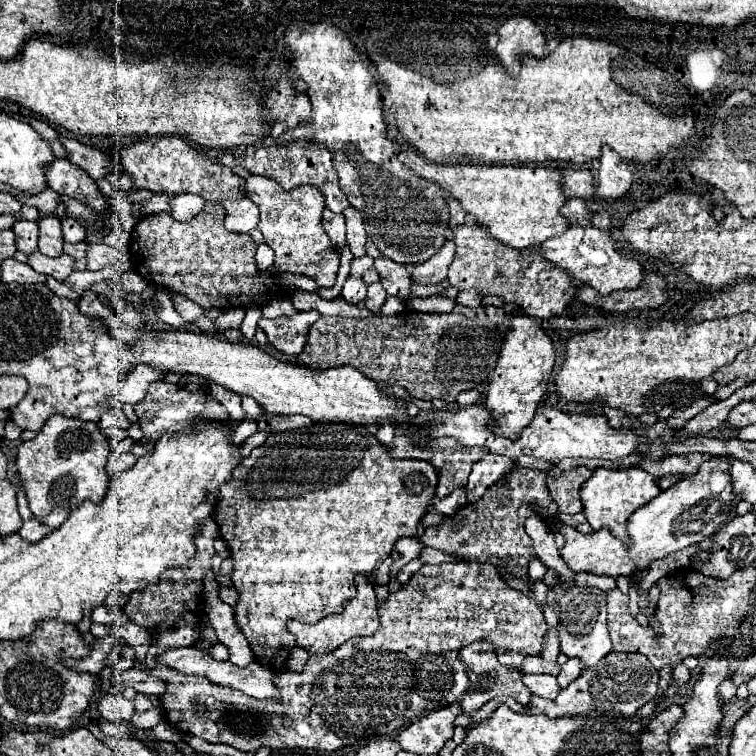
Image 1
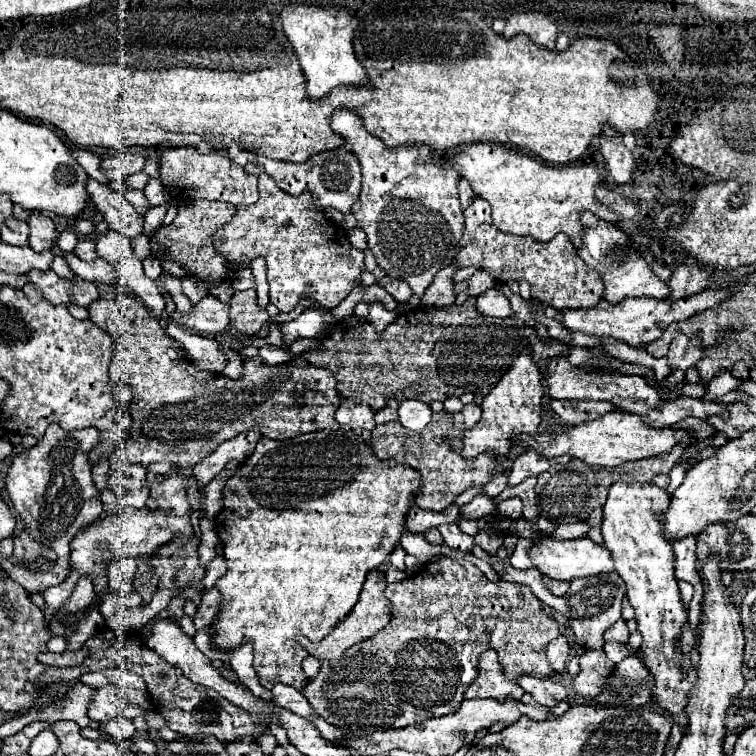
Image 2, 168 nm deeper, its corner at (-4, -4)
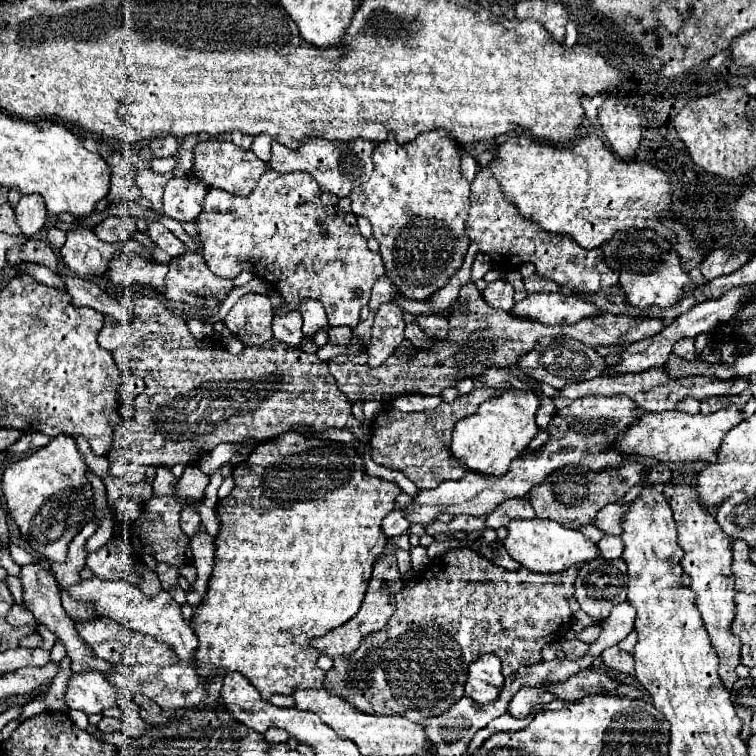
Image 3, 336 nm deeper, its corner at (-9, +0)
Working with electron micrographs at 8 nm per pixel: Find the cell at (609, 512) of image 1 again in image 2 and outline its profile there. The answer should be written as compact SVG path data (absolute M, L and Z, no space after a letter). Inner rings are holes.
M617 482L609 488L609 496L603 506L601 534L605 538L605 548L613 556L615 570L627 584L627 600L635 610L635 620L643 636L641 662L655 680L653 698L665 712L673 716L675 724L679 724L681 732L685 734L687 718L681 718L681 714L687 706L687 696L697 672L691 664L691 658L681 654L681 628L687 622L687 608L681 600L675 578L675 554L661 524L669 502L671 498L667 490L655 484Z

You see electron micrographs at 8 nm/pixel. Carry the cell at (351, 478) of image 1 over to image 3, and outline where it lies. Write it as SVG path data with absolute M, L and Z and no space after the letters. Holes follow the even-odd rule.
M298 432L280 434L276 440L260 442L246 460L242 460L232 470L234 490L218 502L218 516L220 516L220 532L216 536L216 556L214 556L214 572L210 578L208 594L204 596L204 604L192 618L192 628L198 636L198 652L196 652L196 672L202 680L208 680L216 674L218 668L224 670L238 670L244 674L262 694L264 700L270 700L272 694L292 694L294 688L322 688L324 686L324 670L316 666L318 652L310 646L310 640L318 634L326 634L344 622L348 622L360 608L362 598L366 594L372 566L376 558L384 552L388 538L382 532L382 520L394 510L396 496L402 492L396 482L388 482L382 478L368 476L362 468L362 456L354 450L352 444L342 444L334 440L320 440L320 438L306 438Z

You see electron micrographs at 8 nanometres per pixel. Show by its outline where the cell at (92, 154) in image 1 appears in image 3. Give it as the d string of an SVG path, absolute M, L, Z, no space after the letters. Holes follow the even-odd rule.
M166 136L166 138L158 138L150 144L150 150L152 150L152 156L154 158L168 158L168 156L174 156L176 150L180 148L180 138L174 138L174 136Z

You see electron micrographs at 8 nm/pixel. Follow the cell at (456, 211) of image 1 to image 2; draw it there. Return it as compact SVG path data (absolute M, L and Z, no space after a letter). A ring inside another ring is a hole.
M461 178L459 180L459 202L461 202L461 206L465 208L465 206L469 206L469 200L473 198L473 190L471 190L471 186L469 186L469 182L465 180L465 178Z

